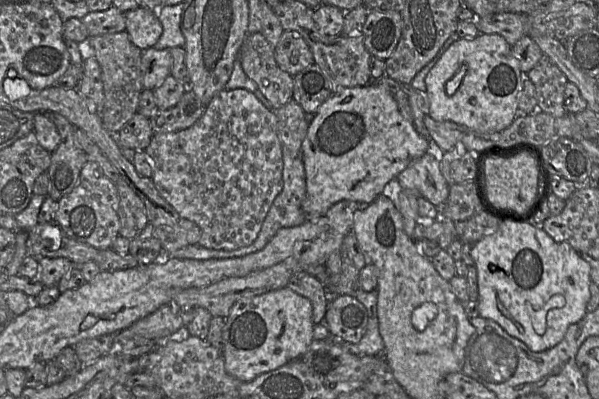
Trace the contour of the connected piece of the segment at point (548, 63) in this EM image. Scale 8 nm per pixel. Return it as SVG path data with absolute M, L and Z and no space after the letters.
M544 55L526 76L535 86L538 111L557 117L568 113L564 104L564 93L569 81L548 57Z

